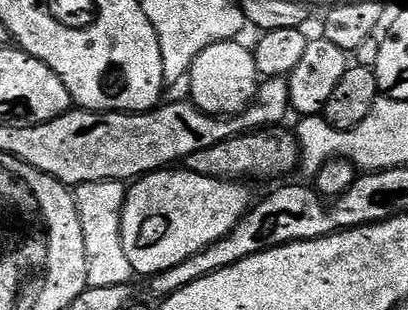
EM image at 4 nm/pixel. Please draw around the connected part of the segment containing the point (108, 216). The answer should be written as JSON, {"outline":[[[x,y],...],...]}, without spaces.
{"outline":[[[92,180],[73,187],[74,203],[78,206],[80,224],[84,228],[84,252],[88,260],[87,286],[92,288],[112,288],[130,286],[136,275],[124,252],[122,239],[122,213],[126,203],[126,182],[116,180]]]}

